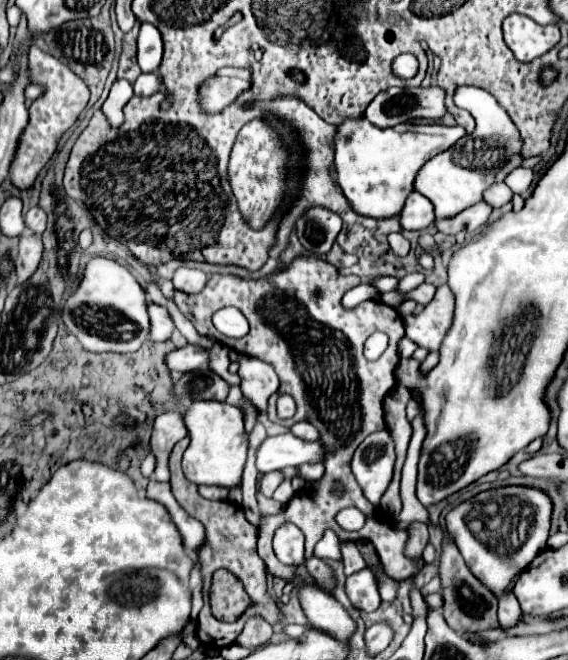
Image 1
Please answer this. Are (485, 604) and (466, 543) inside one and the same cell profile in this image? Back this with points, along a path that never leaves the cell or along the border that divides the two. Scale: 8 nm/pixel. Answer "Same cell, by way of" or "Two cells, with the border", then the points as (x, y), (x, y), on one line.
Two cells, with the border (445, 530), (452, 536), (452, 540), (455, 542), (459, 553), (463, 556), (469, 571), (485, 587), (490, 588), (491, 593), (498, 598)

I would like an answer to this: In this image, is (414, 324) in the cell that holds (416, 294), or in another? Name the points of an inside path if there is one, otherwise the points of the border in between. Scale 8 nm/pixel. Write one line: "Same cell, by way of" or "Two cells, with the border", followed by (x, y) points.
Two cells, with the border (419, 309), (425, 308), (433, 300), (433, 297), (436, 293), (436, 288)

